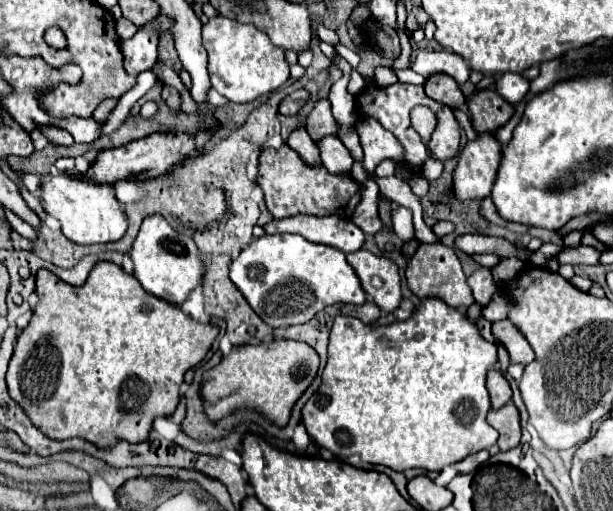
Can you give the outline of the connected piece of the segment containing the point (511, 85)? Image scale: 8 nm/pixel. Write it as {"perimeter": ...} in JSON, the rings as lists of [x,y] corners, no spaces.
{"perimeter":[[[506,72],[498,84],[496,84],[496,92],[506,98],[510,104],[520,102],[530,90],[530,80],[526,80],[522,74],[514,74],[514,72]]]}

